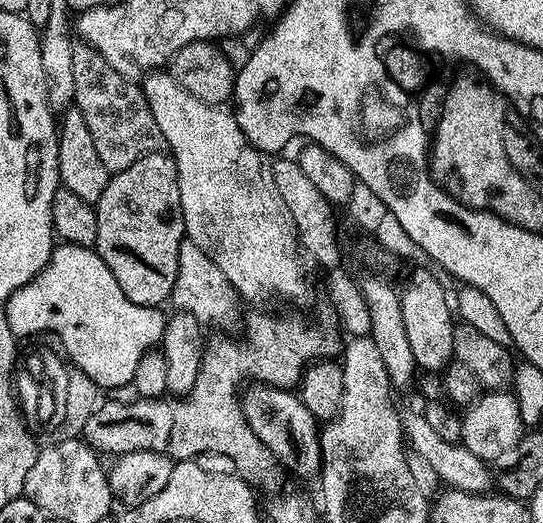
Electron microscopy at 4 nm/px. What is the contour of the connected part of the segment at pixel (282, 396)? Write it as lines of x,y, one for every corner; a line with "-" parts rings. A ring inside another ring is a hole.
253,380
240,391
239,397
241,411
244,412
249,427
255,432
255,436
259,436
259,440
265,442
265,447
282,467
288,468
294,462
301,474
318,473
322,463
319,423
311,416
311,412
307,412
300,397
292,389
268,386
266,382

